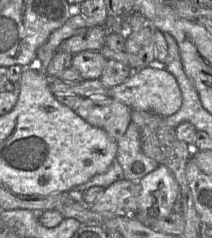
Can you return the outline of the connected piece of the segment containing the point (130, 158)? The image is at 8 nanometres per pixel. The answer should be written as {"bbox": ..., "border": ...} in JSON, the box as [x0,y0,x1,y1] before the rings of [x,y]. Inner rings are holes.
{"bbox":[116,124,159,182],"border":[[[129,124],[125,134],[117,141],[117,146],[116,160],[122,167],[124,180],[139,182],[147,174],[158,168],[159,163],[143,153],[140,134],[135,124]],[[136,162],[140,162],[144,166],[140,173],[133,171],[133,165]]]}

